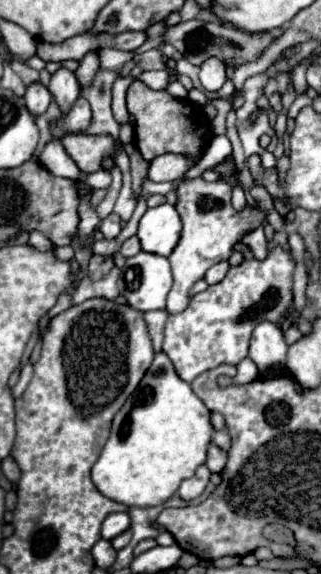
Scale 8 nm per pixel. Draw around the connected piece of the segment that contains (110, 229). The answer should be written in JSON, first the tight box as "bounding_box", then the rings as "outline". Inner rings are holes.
{"bounding_box":[100,214,120,238],"outline":[[[108,214],[104,220],[102,220],[102,224],[100,224],[100,232],[104,234],[104,238],[116,238],[118,236],[118,232],[120,232],[120,216],[118,214]]]}

